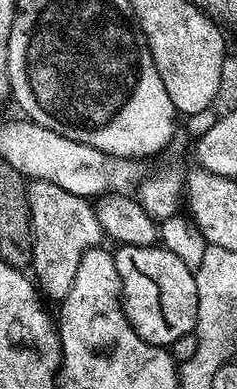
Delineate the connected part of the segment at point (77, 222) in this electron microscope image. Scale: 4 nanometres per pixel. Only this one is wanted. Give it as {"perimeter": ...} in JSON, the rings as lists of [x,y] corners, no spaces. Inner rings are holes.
{"perimeter":[[[33,180],[28,183],[28,188],[33,225],[31,274],[46,299],[60,300],[71,292],[71,283],[75,280],[75,272],[79,272],[83,252],[102,245],[102,229],[90,199],[75,196],[75,192],[67,192],[67,188],[59,188],[59,184],[50,182]]]}

